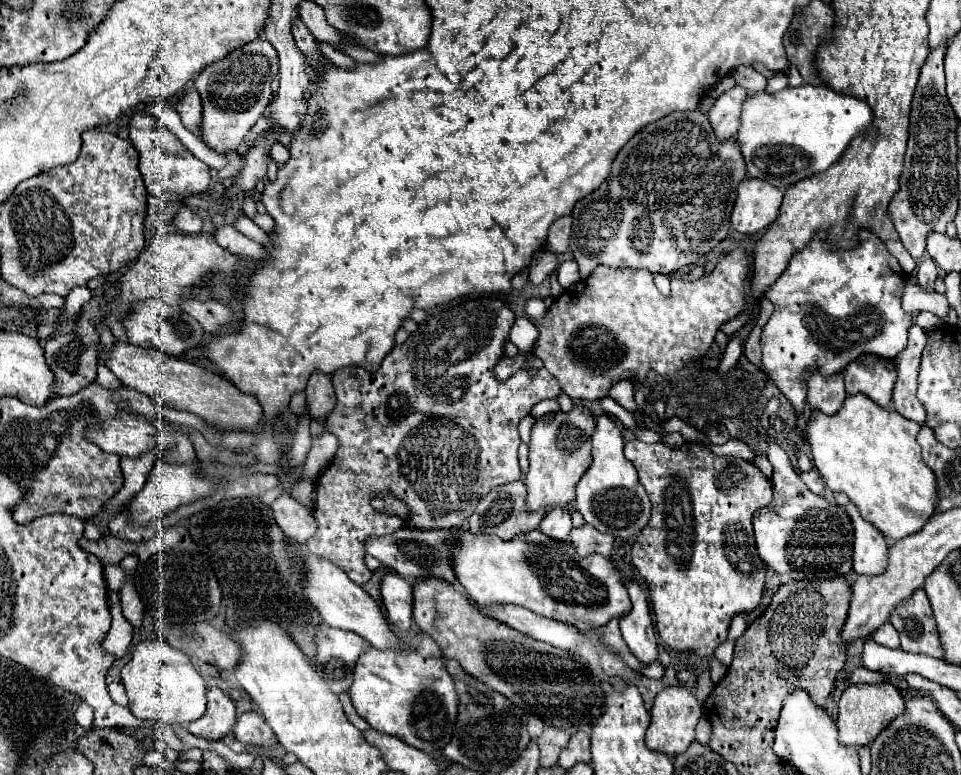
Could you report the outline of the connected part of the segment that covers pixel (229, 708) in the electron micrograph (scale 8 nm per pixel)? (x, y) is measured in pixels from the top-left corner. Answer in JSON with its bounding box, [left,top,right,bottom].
[188,686,236,740]

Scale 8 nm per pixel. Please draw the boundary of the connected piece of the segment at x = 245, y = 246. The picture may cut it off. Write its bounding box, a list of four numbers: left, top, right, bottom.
[216,226,270,262]

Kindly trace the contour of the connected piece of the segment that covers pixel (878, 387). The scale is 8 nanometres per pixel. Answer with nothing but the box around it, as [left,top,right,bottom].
[844,354,896,408]

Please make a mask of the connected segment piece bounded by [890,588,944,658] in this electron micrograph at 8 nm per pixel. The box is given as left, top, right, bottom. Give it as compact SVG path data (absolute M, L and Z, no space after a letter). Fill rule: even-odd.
M922 588L892 612L890 624L900 634L902 650L944 658L944 648L940 644L940 634L936 632L932 608Z

